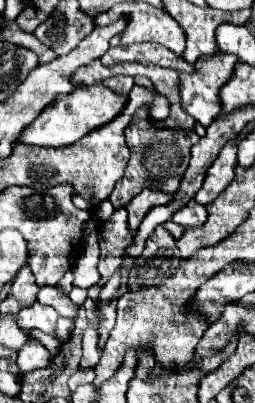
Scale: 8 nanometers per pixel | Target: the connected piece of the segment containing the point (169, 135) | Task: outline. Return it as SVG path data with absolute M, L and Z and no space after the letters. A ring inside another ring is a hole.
M143 106L139 112L135 112L131 124L125 130L127 148L131 150L131 158L125 170L125 176L115 184L113 194L109 196L111 204L115 208L123 208L127 202L133 200L135 194L139 194L143 188L157 188L161 192L175 192L179 188L179 178L187 170L191 148L199 142L199 136L193 130L157 130L151 126L149 108Z

